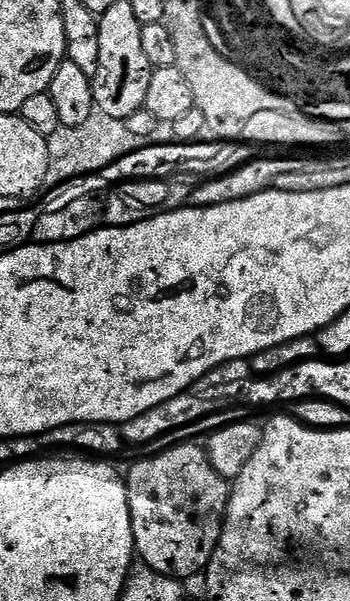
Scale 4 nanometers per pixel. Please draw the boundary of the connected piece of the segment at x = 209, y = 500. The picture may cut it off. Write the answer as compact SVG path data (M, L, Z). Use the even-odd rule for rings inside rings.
M176 444L173 448L168 448L165 452L160 452L157 456L148 456L145 460L140 460L129 472L126 472L126 483L128 486L128 501L130 502L130 522L134 530L134 542L136 543L136 556L141 560L143 567L153 568L158 574L171 576L173 578L185 578L184 576L196 576L205 571L212 560L214 550L218 546L218 538L222 534L224 525L224 515L228 509L228 493L230 491L229 481L225 480L222 473L210 462L207 451L196 444Z

